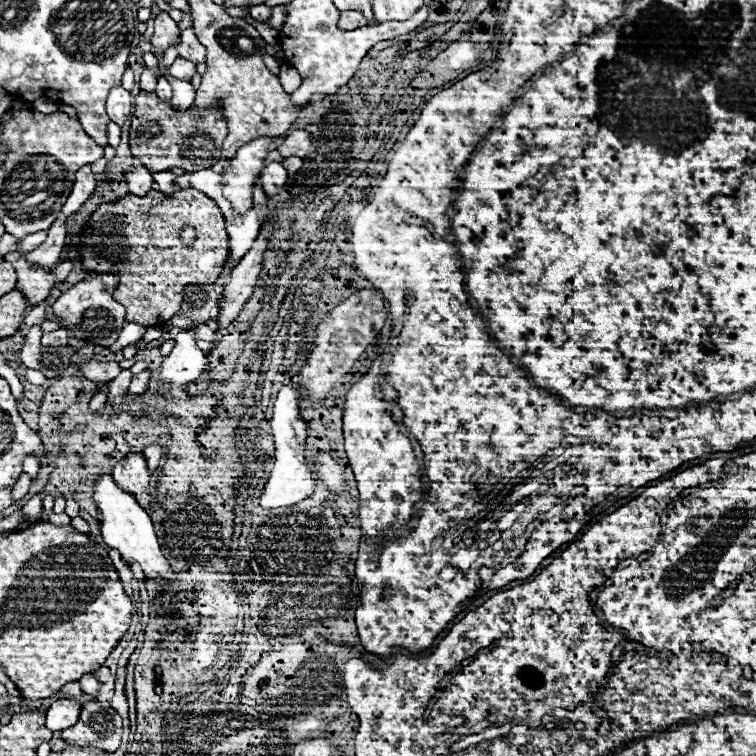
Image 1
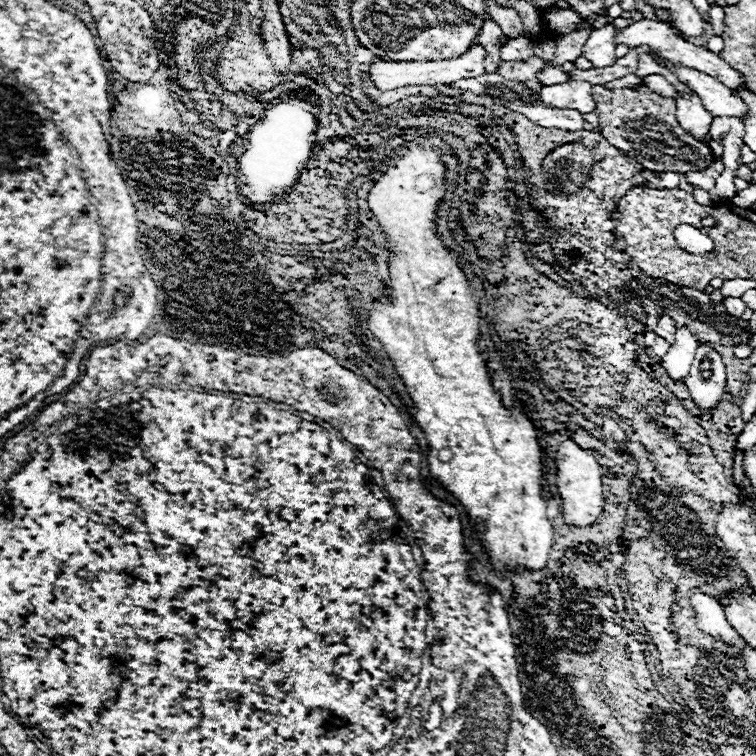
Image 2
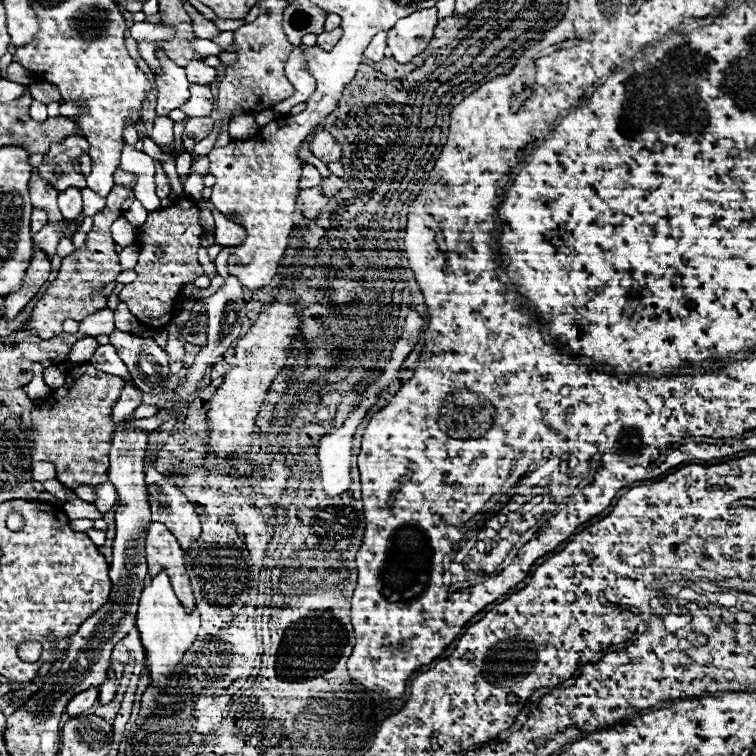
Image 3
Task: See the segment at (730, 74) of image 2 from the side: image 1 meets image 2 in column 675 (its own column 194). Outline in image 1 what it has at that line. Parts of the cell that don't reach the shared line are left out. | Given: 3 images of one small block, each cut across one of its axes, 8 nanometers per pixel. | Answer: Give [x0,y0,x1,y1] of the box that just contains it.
[178,28,206,62]

